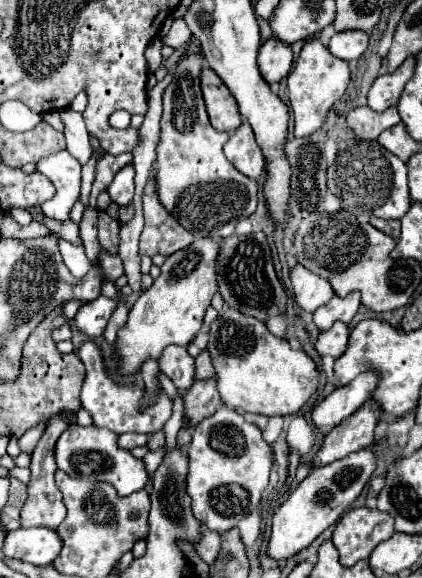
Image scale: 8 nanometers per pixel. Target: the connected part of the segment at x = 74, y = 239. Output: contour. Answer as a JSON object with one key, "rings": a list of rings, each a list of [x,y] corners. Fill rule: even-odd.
{"rings":[[[34,212],[34,214],[32,214],[32,220],[40,222],[40,224],[46,226],[52,234],[62,236],[64,240],[68,240],[68,242],[72,242],[72,244],[80,244],[80,232],[78,232],[78,224],[76,224],[76,222],[72,222],[72,220],[56,222],[54,218],[46,218],[44,212]]]}

